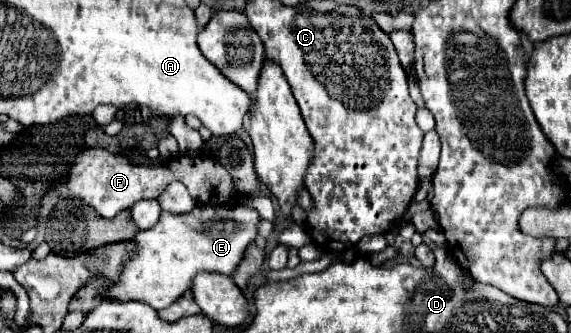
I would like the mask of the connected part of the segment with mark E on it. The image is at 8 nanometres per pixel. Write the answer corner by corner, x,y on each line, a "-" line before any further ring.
207,204
207,206
197,206
197,210
191,212
191,214
161,212
155,228
141,230
135,236
135,252
133,252
131,260
123,262
121,276
119,276
117,282
105,282
103,284
105,286
103,296
107,300
119,300
119,302
127,302
127,300
143,302
143,304
149,304
155,310
167,308
185,290
189,290
191,280
197,272
207,270
207,272
217,272
217,274
231,276
235,266
241,262
241,258
245,254
245,248
257,236
257,220
259,220
259,214
255,210
249,210
249,208
243,208
243,206
237,206
235,210
227,210
223,206

